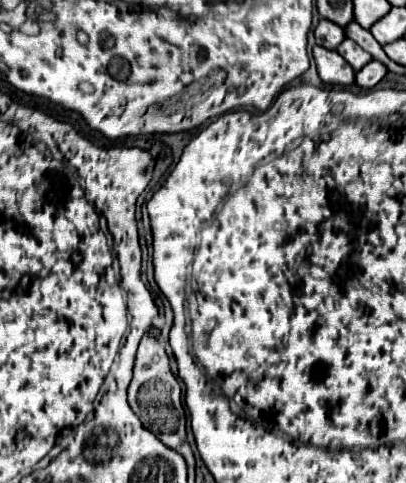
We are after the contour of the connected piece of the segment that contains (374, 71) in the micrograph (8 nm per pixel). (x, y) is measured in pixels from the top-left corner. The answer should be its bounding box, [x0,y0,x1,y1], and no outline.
[357,61,387,89]

